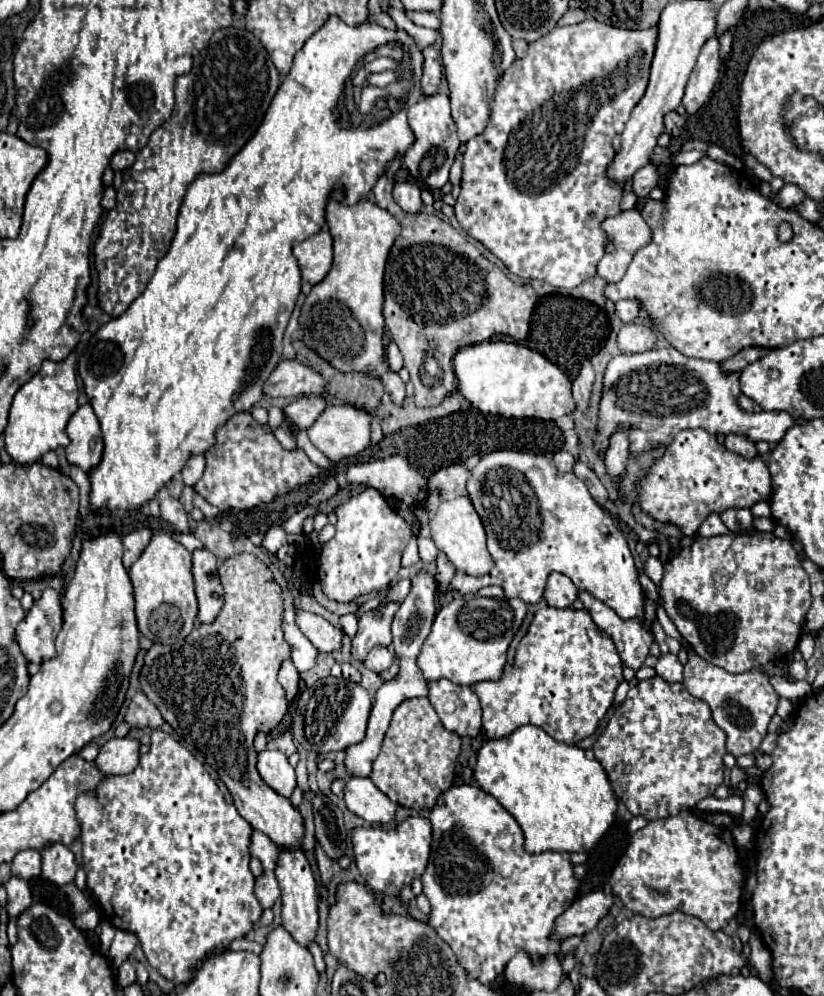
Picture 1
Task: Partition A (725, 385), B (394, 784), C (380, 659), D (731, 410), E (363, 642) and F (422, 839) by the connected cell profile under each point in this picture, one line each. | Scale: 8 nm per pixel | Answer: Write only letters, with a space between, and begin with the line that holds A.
A D
B
C
E
F

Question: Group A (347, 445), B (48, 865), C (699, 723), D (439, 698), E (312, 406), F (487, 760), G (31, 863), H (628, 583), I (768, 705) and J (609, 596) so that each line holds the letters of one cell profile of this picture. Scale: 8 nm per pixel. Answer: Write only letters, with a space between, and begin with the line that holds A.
A
B
C
D
E
F
G
H J
I

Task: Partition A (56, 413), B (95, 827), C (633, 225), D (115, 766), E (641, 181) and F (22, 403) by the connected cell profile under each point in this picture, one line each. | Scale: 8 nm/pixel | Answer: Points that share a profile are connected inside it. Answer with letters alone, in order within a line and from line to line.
A F
B
C
D
E

